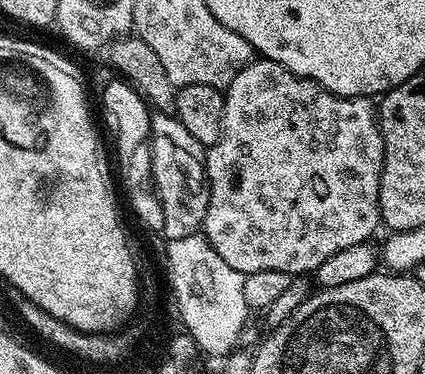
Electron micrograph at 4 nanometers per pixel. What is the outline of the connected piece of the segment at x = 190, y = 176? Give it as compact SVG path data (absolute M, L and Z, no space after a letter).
M156 112L151 115L151 172L155 192L162 199L165 209L165 226L163 237L168 242L182 240L182 236L190 236L201 229L204 220L204 208L208 204L208 170L204 167L206 147L189 130L176 119L175 113Z

